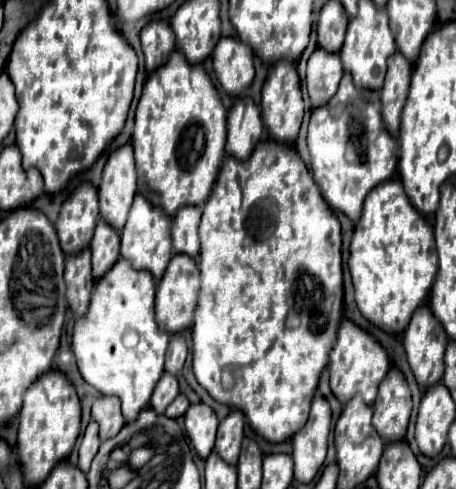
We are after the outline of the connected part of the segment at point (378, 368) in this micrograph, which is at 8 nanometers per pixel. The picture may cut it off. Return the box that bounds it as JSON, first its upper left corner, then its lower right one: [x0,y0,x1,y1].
[329,321,391,405]

